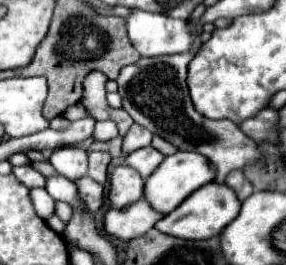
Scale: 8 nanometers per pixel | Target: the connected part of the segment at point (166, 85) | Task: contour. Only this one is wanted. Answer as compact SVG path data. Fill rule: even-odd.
M171 54L161 58L141 58L135 64L129 64L121 70L117 84L119 94L123 98L123 108L129 112L131 118L135 118L137 124L153 132L155 136L165 138L173 146L181 150L191 150L197 154L203 154L213 166L215 166L215 180L217 184L223 184L225 176L235 170L243 168L245 164L251 164L259 158L257 142L247 138L241 128L235 122L229 120L211 120L201 114L197 114L189 90L185 84L187 64L191 62L193 54Z

